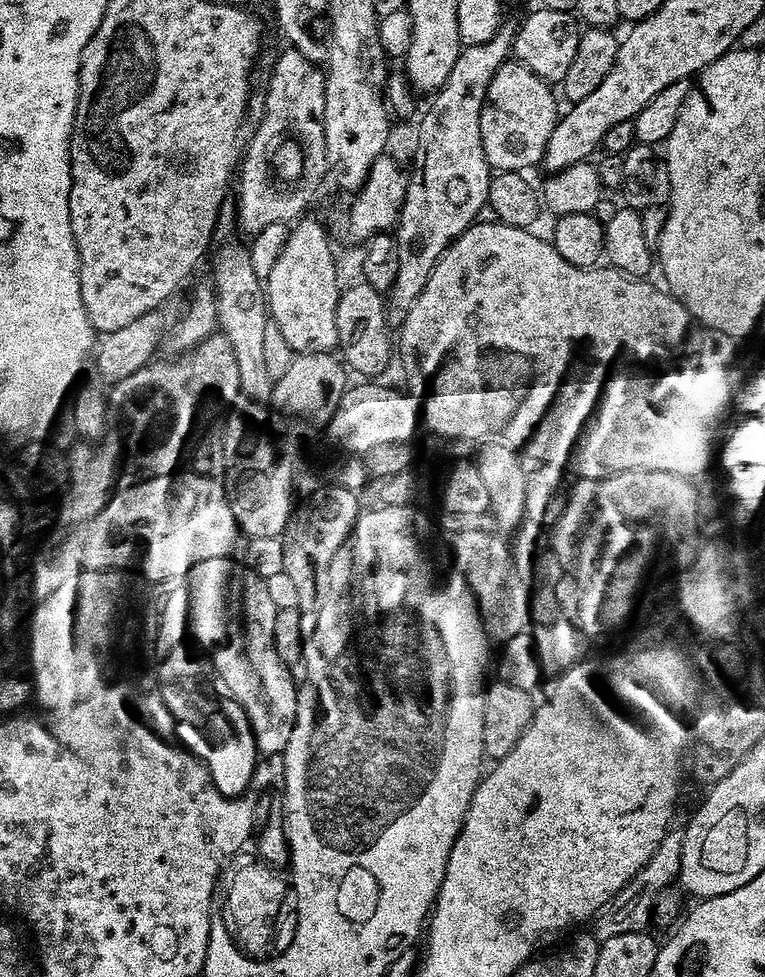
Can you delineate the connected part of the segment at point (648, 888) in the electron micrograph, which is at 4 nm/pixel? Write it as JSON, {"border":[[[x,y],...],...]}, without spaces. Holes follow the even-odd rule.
{"border":[[[670,830],[664,835],[664,840],[658,846],[658,850],[638,870],[638,874],[618,894],[609,904],[604,905],[594,917],[594,935],[597,940],[614,938],[614,934],[626,934],[627,932],[638,932],[649,927],[648,919],[651,921],[654,916],[654,909],[658,897],[665,891],[668,883],[675,881],[680,874],[680,846],[682,836],[679,831]],[[664,888],[664,889],[663,889]]]}

